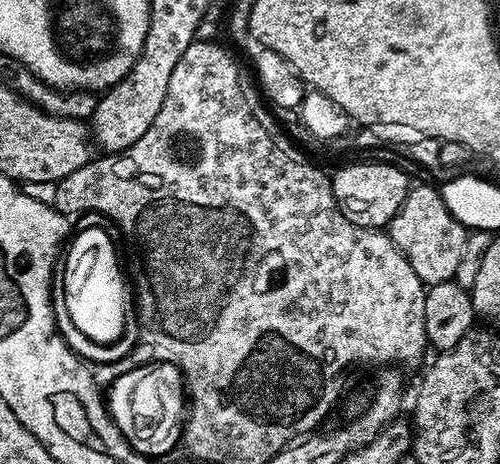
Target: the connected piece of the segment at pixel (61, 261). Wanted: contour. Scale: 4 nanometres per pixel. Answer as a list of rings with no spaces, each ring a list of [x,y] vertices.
[[[85,228],[75,236],[58,255],[53,269],[51,295],[57,331],[82,360],[113,364],[139,344],[139,317],[131,310],[131,292],[126,277],[121,277],[112,238],[101,228]]]

